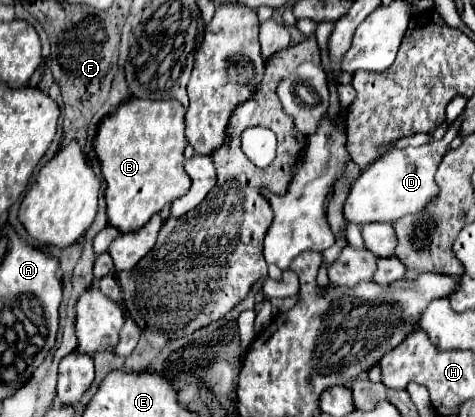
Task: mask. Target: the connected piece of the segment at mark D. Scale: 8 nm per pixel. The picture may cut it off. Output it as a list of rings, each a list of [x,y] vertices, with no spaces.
[[[454,123],[454,127],[450,127],[446,135],[438,141],[430,139],[426,145],[420,147],[390,149],[384,155],[380,155],[374,163],[370,163],[348,191],[348,197],[342,207],[344,219],[356,225],[364,225],[372,221],[392,223],[404,215],[414,215],[416,211],[420,211],[420,207],[426,207],[438,195],[434,173],[442,157],[448,153],[450,143],[456,137],[456,129],[458,123]]]

